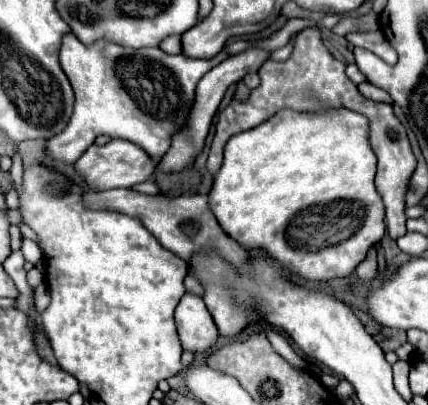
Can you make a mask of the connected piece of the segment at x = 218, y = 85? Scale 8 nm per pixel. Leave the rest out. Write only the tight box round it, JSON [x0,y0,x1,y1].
[162,47,270,171]

